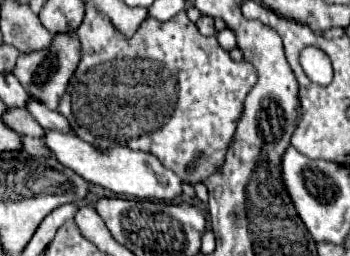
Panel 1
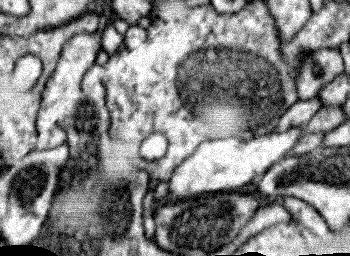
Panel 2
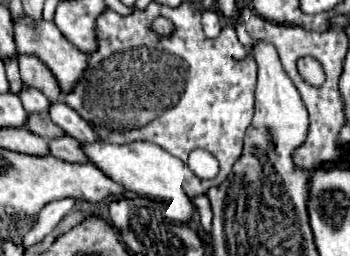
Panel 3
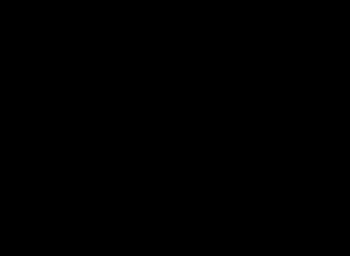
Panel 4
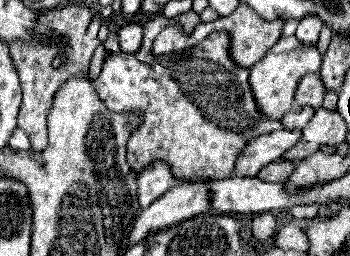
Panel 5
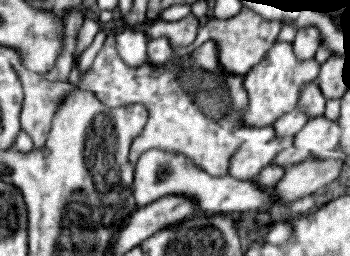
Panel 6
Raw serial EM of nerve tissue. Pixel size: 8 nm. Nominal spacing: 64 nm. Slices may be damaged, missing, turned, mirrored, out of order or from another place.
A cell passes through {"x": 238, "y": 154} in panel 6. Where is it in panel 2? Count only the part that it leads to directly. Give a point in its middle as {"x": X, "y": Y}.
{"x": 300, "y": 115}

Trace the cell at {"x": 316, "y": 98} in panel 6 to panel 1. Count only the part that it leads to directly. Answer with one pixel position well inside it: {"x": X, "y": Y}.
{"x": 45, "y": 75}

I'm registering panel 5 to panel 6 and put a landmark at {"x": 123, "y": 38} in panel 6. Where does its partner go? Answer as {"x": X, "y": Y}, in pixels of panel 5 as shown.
{"x": 123, "y": 36}

